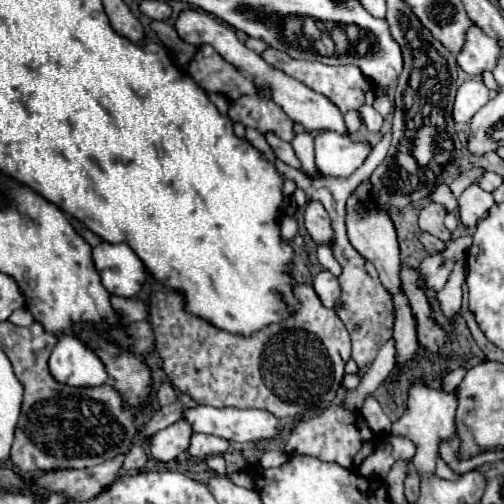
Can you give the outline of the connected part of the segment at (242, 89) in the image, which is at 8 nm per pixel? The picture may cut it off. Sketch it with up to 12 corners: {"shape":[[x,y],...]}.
{"shape":[[200,46],[186,72],[228,102],[258,92],[212,46]]}

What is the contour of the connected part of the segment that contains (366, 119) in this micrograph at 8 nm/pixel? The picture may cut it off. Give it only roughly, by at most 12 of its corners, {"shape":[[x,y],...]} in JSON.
{"shape":[[362,106],[360,118],[368,130],[378,132],[384,118],[372,108]]}

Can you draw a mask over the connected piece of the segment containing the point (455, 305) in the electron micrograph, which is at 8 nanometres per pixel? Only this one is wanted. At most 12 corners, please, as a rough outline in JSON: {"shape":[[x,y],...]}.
{"shape":[[450,274],[436,296],[448,318],[460,312],[466,274]]}

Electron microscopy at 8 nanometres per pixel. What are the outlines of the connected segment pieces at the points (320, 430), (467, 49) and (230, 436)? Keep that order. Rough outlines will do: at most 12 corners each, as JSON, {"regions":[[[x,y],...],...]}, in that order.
{"regions":[[[330,404],[286,444],[356,470],[378,436],[358,412]],[[476,24],[456,60],[470,76],[494,70],[500,46]],[[198,406],[184,412],[194,432],[230,442],[274,438],[268,410]]]}

